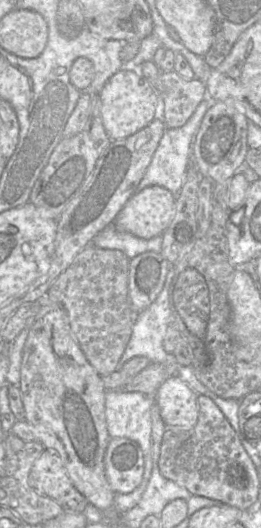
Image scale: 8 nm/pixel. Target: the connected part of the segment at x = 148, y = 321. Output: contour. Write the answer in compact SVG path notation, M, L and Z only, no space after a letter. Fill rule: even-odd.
M170 268L164 286L146 309L138 313L127 347L118 363L118 370L134 357L146 357L151 363L159 363L169 369L169 376L176 374L177 361L167 353L163 340L173 316L170 308L171 286L174 269Z

